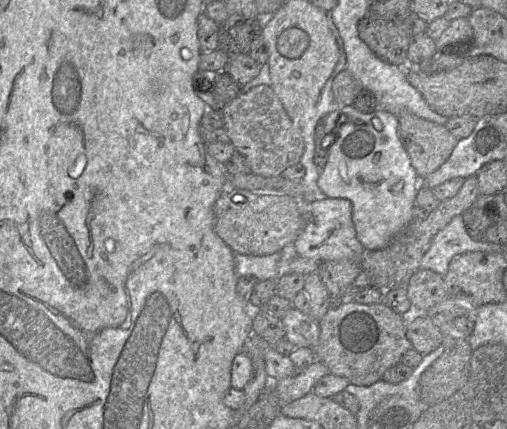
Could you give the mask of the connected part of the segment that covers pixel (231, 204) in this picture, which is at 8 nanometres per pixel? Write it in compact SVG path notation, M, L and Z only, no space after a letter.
M227 189L214 206L215 232L234 253L261 256L280 252L292 246L305 226L299 208L300 199L287 195Z

